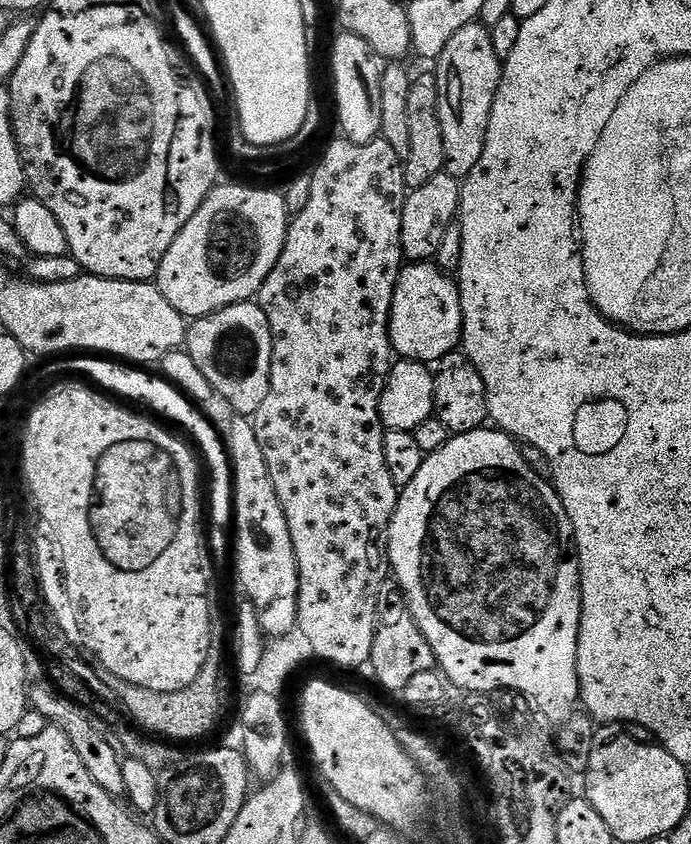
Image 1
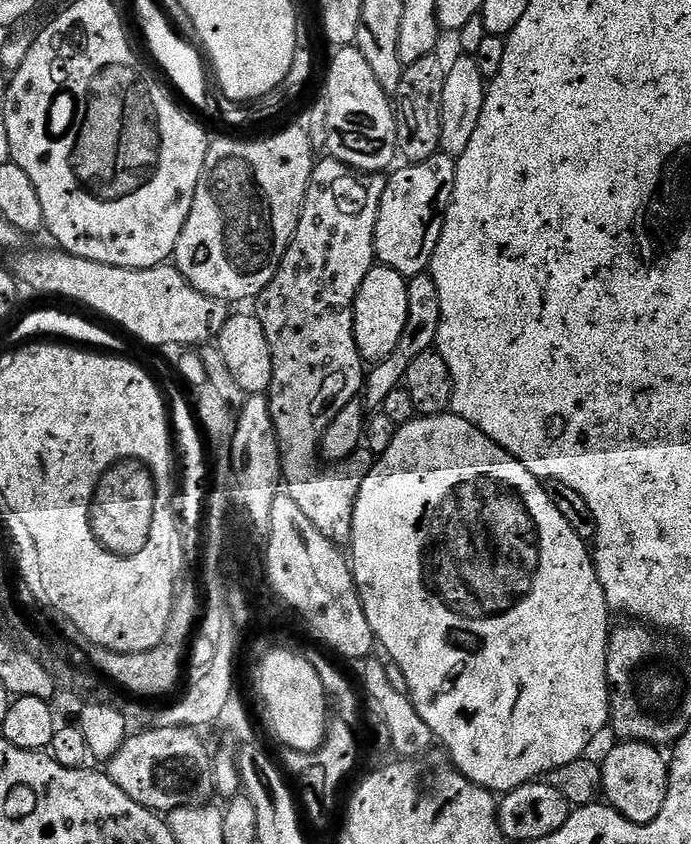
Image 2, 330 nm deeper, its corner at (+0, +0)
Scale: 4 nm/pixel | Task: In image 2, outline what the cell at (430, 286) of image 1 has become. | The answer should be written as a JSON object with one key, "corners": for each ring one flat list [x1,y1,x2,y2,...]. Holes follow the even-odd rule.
{"corners":[[373,266,354,302,354,338,360,357,369,365,385,360,394,346,398,346,398,338,402,338,402,330,406,330,406,310,410,310,408,280,394,270]]}

